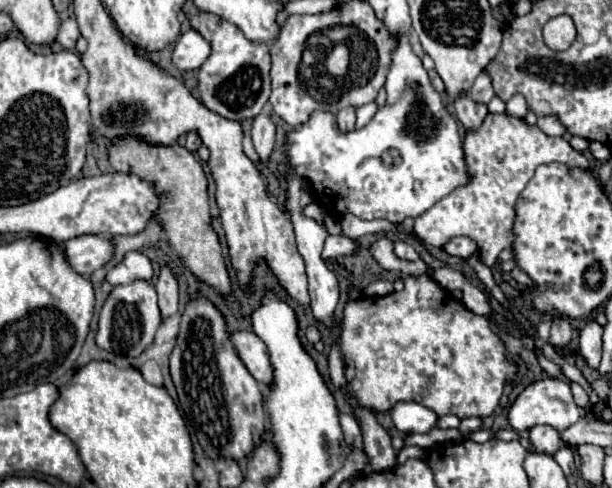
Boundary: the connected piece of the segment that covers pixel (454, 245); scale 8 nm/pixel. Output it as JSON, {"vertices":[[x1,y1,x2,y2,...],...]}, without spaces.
{"vertices":[[452,238,444,250,450,254,450,256,458,256,458,258,464,258,468,260,472,254,476,254,478,250,478,244,472,240,472,238]]}

